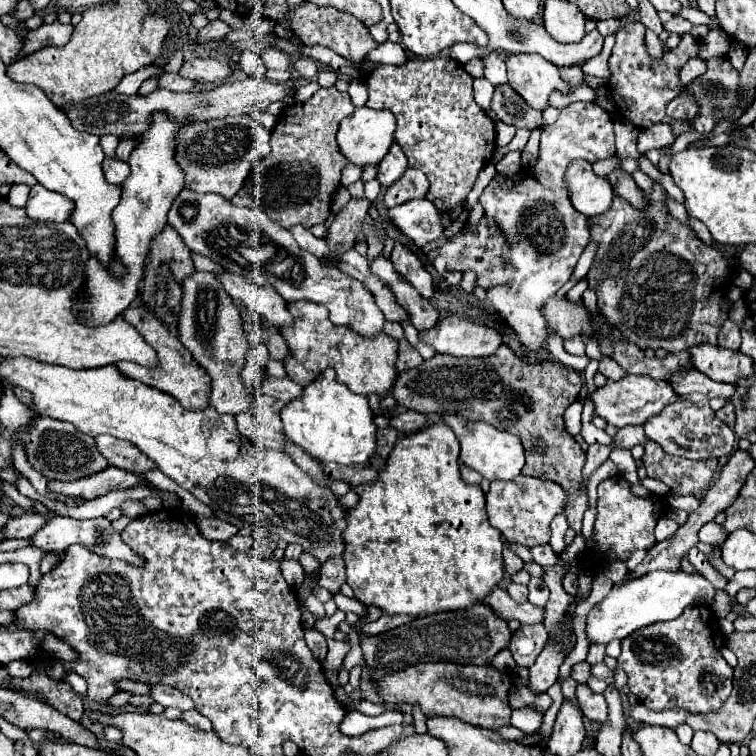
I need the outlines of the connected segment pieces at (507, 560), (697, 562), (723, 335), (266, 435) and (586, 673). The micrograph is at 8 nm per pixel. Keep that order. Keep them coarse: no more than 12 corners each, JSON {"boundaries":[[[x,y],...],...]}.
{"boundaries":[[[504,546],[504,570],[510,576],[522,570],[522,562]],[[692,547],[688,558],[715,589],[728,580],[710,565],[704,553]],[[732,320],[720,326],[718,344],[730,350],[740,346],[740,328]],[[260,396],[256,406],[236,416],[238,430],[254,444],[282,448],[276,400]],[[580,662],[570,674],[578,684],[588,682],[590,664]]]}

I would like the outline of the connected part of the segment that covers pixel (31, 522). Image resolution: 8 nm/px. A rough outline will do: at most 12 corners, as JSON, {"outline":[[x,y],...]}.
{"outline":[[16,516],[2,528],[8,538],[32,538],[48,520]]}

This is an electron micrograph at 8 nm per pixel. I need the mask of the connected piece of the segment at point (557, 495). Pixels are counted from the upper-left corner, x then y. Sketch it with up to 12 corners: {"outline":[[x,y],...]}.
{"outline":[[524,474],[494,480],[490,524],[506,540],[548,544],[564,512],[556,482]]}

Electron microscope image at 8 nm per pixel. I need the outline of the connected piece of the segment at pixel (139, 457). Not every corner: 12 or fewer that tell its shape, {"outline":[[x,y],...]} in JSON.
{"outline":[[114,436],[96,448],[112,466],[134,474],[156,468],[140,448]]}

